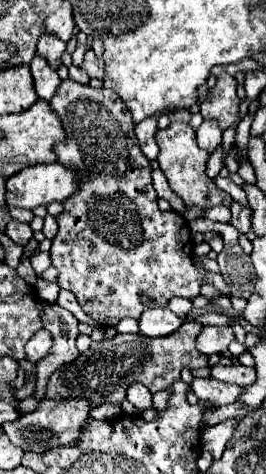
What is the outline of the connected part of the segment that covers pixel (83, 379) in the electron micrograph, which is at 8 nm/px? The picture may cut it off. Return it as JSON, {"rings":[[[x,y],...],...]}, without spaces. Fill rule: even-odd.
{"rings":[[[184,322],[174,334],[164,338],[142,338],[140,334],[116,334],[110,342],[92,344],[86,352],[82,352],[64,374],[58,370],[52,374],[48,382],[46,396],[86,396],[90,406],[98,406],[102,402],[122,404],[126,398],[126,388],[132,382],[142,382],[152,394],[166,390],[172,382],[180,378],[182,368],[202,368],[208,366],[208,356],[200,354],[194,346],[198,332],[202,330],[196,322]]]}

